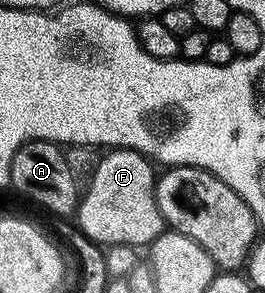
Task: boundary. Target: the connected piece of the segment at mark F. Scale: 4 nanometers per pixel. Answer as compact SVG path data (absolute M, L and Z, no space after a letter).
M112 149L100 155L100 164L87 180L88 188L83 188L78 210L74 216L75 222L87 239L92 239L98 245L132 246L137 249L147 248L159 235L163 235L166 224L158 209L156 200L157 172L152 172L153 164L145 156L136 151Z

